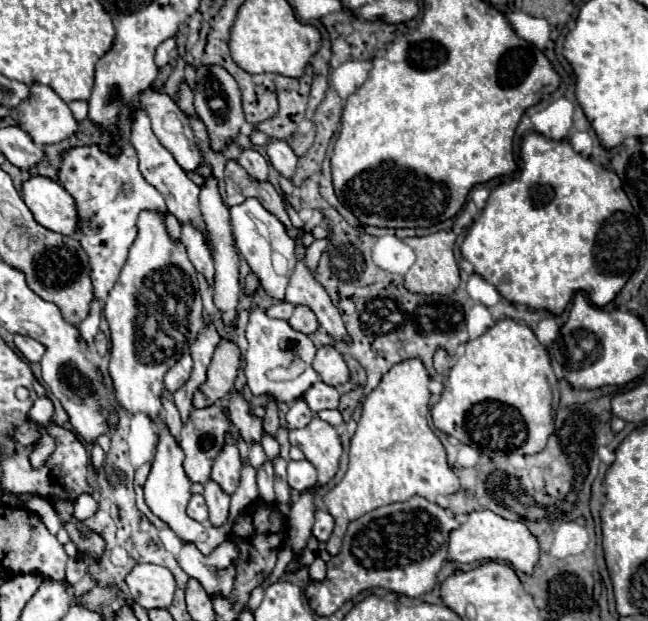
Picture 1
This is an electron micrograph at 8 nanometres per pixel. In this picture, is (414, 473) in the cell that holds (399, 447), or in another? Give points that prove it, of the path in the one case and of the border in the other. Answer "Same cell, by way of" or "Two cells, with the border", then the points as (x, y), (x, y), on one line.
Same cell, by way of (416, 471)

